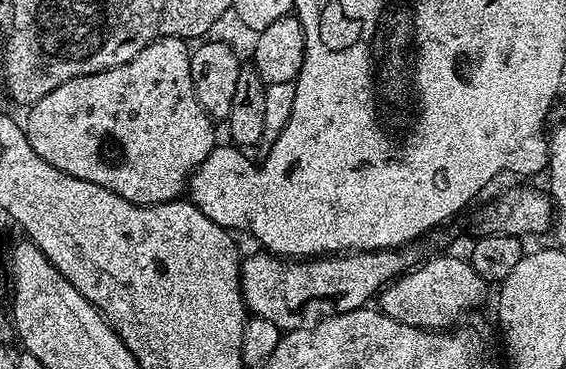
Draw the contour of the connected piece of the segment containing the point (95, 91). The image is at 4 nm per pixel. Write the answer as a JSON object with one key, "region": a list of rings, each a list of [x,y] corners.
{"region":[[[166,37],[146,45],[126,65],[58,85],[54,93],[46,93],[42,101],[27,108],[28,123],[23,128],[30,145],[34,145],[34,153],[42,161],[50,161],[54,169],[62,169],[62,173],[82,181],[94,181],[94,185],[102,185],[102,189],[110,189],[110,193],[118,193],[118,197],[131,203],[155,205],[181,198],[192,172],[218,146],[217,124],[201,109],[194,93],[191,60],[192,51],[185,40]]]}

